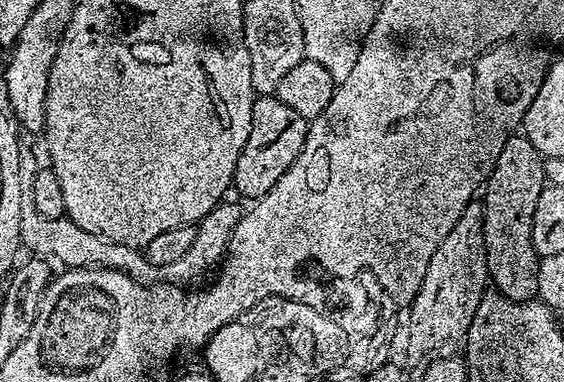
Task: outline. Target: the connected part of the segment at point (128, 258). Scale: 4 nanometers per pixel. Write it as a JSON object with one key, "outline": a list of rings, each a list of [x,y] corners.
{"outline":[[[21,144],[19,148],[19,228],[20,245],[27,248],[32,255],[41,258],[55,256],[64,267],[70,268],[107,268],[118,269],[137,280],[141,284],[158,284],[166,280],[168,283],[190,283],[189,280],[205,273],[209,268],[214,269],[224,257],[229,247],[229,240],[233,230],[241,217],[241,210],[230,202],[222,202],[212,208],[196,225],[195,239],[191,247],[183,254],[183,258],[171,262],[166,267],[151,266],[140,249],[123,246],[122,243],[111,242],[103,237],[90,234],[82,227],[75,225],[64,216],[59,219],[44,218],[39,214],[32,198],[32,183],[38,173],[40,163],[28,144]]]}

